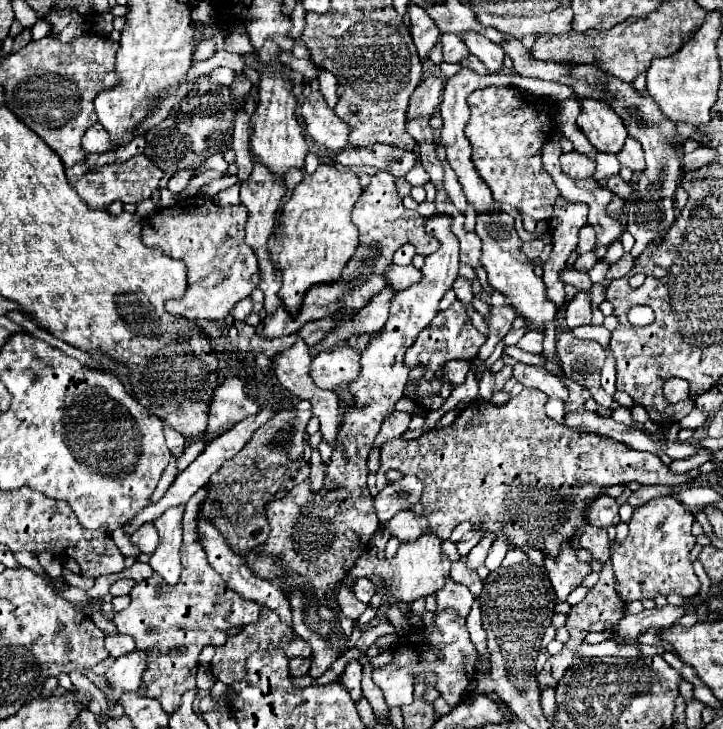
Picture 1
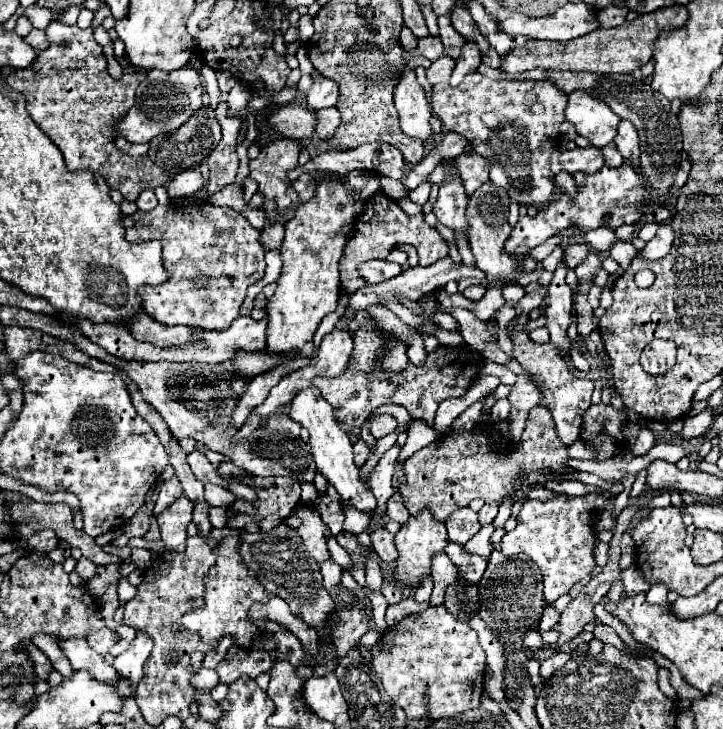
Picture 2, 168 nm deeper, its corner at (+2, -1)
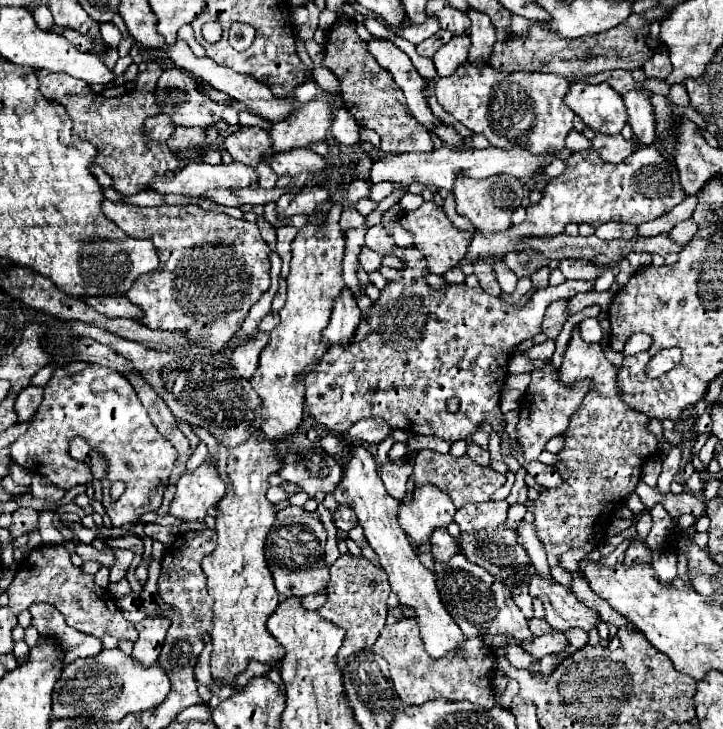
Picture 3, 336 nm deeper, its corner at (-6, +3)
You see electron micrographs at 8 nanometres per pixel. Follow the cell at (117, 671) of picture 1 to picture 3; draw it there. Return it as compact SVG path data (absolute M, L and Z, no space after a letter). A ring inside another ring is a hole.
M162 615L146 617L140 623L136 623L136 629L138 629L140 637L134 643L132 657L138 659L140 663L144 663L144 667L150 667L150 663L156 663L170 623L172 621L168 617L162 617Z

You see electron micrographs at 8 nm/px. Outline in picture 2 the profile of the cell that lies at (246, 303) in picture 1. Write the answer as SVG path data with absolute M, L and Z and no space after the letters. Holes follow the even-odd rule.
M280 247L278 249L274 249L272 251L268 251L265 254L265 275L258 283L254 283L252 287L248 287L248 295L246 295L246 299L244 299L244 303L242 303L242 309L240 309L240 313L242 315L250 315L250 311L252 311L252 301L254 301L254 297L262 291L263 287L268 283L276 282L282 272L282 260L280 257Z

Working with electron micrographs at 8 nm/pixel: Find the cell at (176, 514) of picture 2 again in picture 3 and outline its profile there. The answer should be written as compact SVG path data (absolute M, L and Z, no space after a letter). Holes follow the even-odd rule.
M214 455L196 469L184 471L176 495L170 505L170 515L184 521L204 521L206 511L214 507L226 493L226 485L218 471L218 461Z

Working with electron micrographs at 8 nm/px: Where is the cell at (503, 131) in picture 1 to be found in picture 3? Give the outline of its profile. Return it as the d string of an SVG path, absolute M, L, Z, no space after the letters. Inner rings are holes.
M466 61L450 77L434 83L438 103L448 115L474 133L482 133L496 147L526 147L534 155L548 149L564 147L564 139L572 129L574 113L566 107L564 95L570 83L560 75L530 71L496 71L484 61Z

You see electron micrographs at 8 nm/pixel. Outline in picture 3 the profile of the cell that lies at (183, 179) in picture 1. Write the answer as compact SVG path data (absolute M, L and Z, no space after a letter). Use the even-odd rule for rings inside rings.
M190 163L172 177L156 177L148 183L148 189L158 193L180 193L190 197L200 197L204 191L216 187L250 187L258 181L258 173L254 167L244 163L230 163L230 165L204 165L204 163Z

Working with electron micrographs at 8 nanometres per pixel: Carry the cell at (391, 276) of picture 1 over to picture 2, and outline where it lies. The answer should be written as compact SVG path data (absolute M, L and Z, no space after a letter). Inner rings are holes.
M366 261L360 265L360 275L368 283L382 283L386 279L392 279L402 273L402 265L390 263L390 261Z

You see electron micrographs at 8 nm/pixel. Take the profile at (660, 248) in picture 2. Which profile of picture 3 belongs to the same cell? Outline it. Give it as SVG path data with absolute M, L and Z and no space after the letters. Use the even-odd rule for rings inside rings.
M686 219L686 221L678 223L678 225L670 231L670 237L672 237L672 241L684 245L684 243L688 243L688 241L696 235L696 231L698 231L698 223L696 223L694 219Z

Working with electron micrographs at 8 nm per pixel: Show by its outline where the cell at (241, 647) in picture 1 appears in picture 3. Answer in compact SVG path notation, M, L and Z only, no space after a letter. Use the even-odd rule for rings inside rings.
M252 663L248 665L248 671L244 671L244 675L240 675L240 685L248 683L252 677L258 677L258 675L266 675L270 669L268 665L262 665L262 663Z

